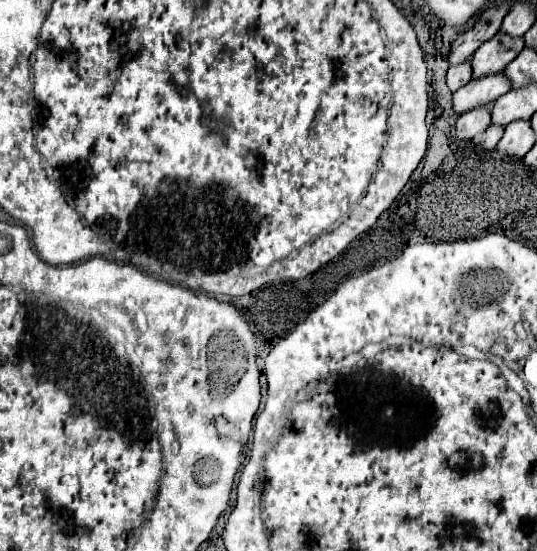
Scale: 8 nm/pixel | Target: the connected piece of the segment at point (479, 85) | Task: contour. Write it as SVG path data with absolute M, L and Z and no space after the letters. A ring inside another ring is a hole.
M504 72L474 78L466 86L462 86L460 90L454 92L454 110L458 114L462 114L480 104L494 102L498 96L502 96L510 88L512 88L512 82Z

